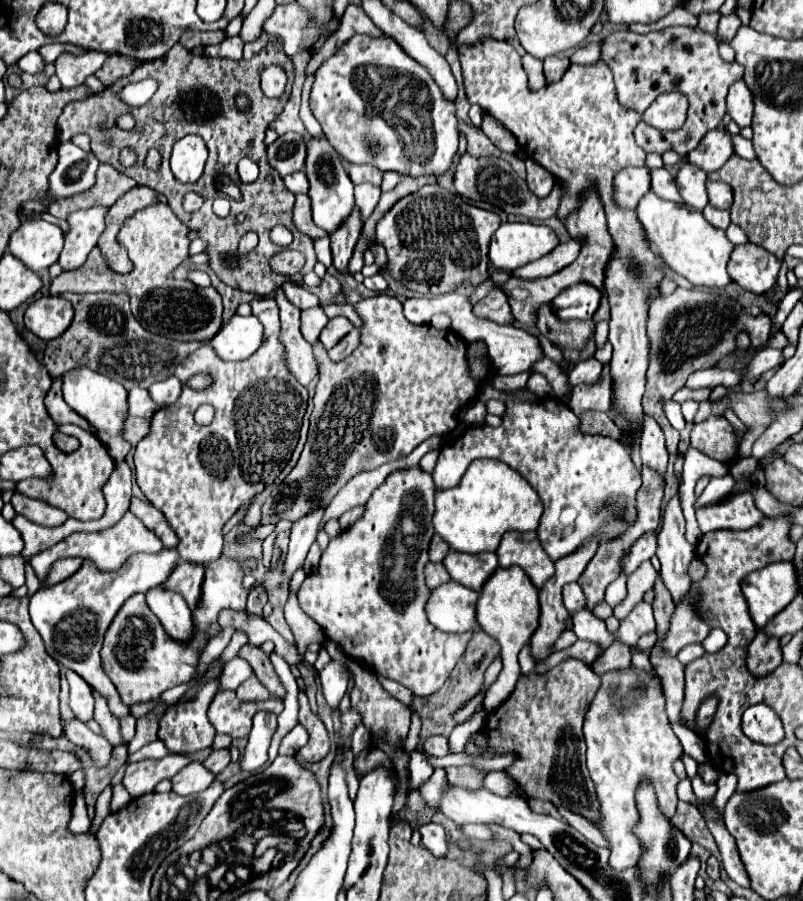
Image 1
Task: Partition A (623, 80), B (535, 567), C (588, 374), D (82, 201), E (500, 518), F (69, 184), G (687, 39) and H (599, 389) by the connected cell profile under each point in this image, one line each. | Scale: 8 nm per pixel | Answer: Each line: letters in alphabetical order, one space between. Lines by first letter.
A G
B
C
D
E
F
H

